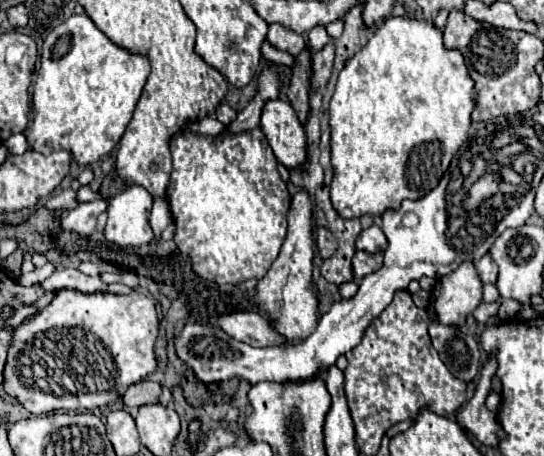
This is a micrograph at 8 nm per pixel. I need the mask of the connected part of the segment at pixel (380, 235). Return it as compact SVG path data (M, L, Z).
M372 225L364 229L356 241L358 251L368 251L368 253L382 253L386 249L386 235L378 225Z

